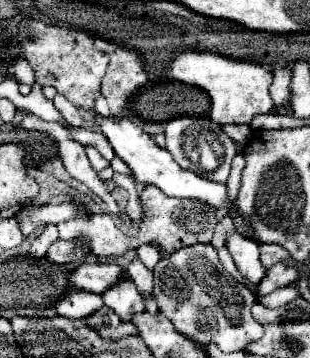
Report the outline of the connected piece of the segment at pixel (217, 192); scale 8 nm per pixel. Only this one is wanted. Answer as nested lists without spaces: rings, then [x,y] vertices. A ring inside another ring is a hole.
[[[97,115],[97,123],[99,123],[103,135],[111,141],[111,145],[113,145],[117,157],[121,157],[121,159],[129,165],[133,177],[135,177],[139,183],[143,183],[143,185],[155,185],[155,187],[159,187],[165,195],[171,195],[171,197],[177,197],[177,199],[197,199],[197,201],[201,201],[201,203],[205,203],[205,205],[209,205],[209,207],[213,207],[213,209],[227,207],[227,213],[229,213],[229,217],[231,217],[231,221],[233,221],[233,225],[235,225],[235,231],[237,231],[239,235],[243,235],[243,237],[255,239],[255,235],[253,235],[253,223],[251,223],[249,217],[245,217],[243,213],[237,213],[235,201],[229,197],[229,191],[227,191],[225,185],[207,181],[207,179],[195,175],[193,171],[181,169],[181,167],[173,161],[171,153],[167,153],[167,149],[159,147],[159,145],[157,145],[141,127],[137,127],[129,117],[111,119],[111,117],[99,117],[99,115]]]

